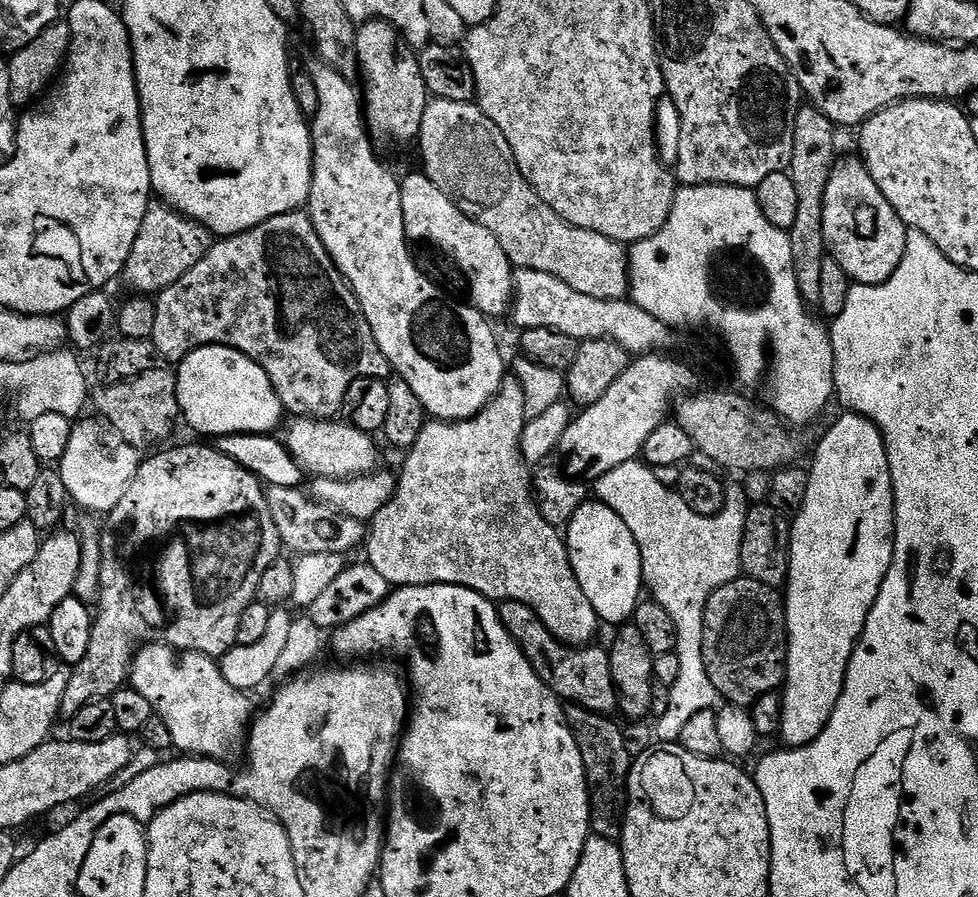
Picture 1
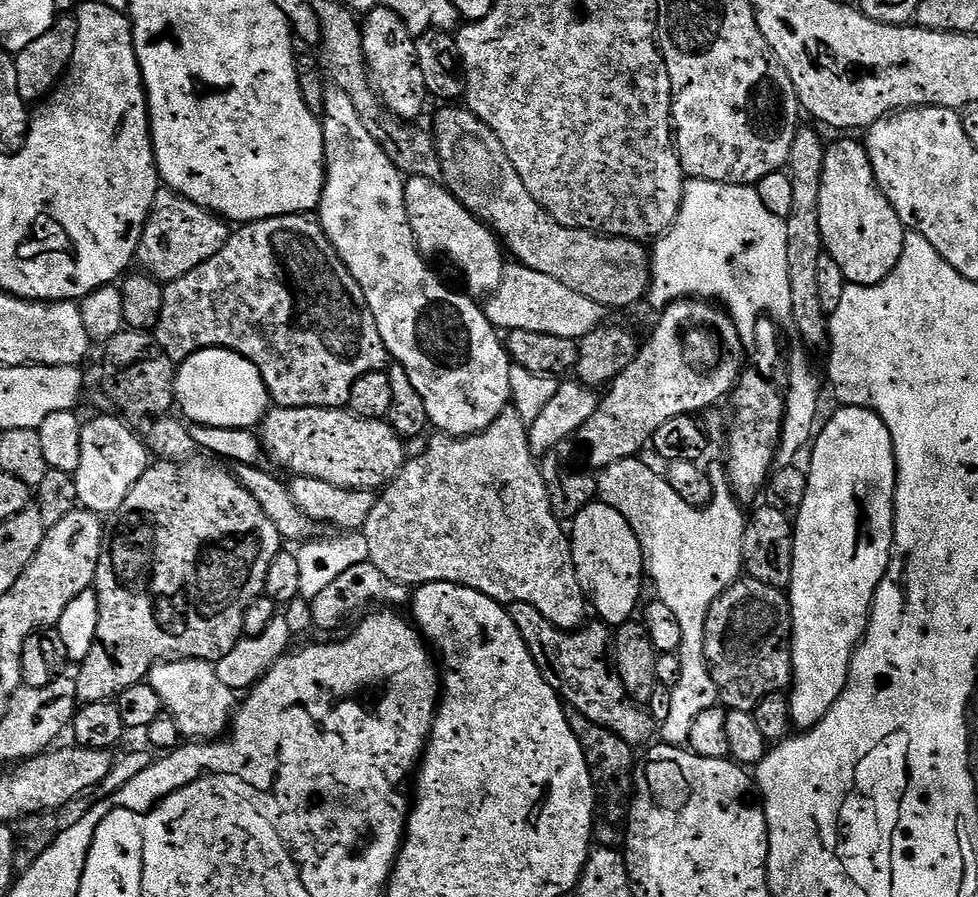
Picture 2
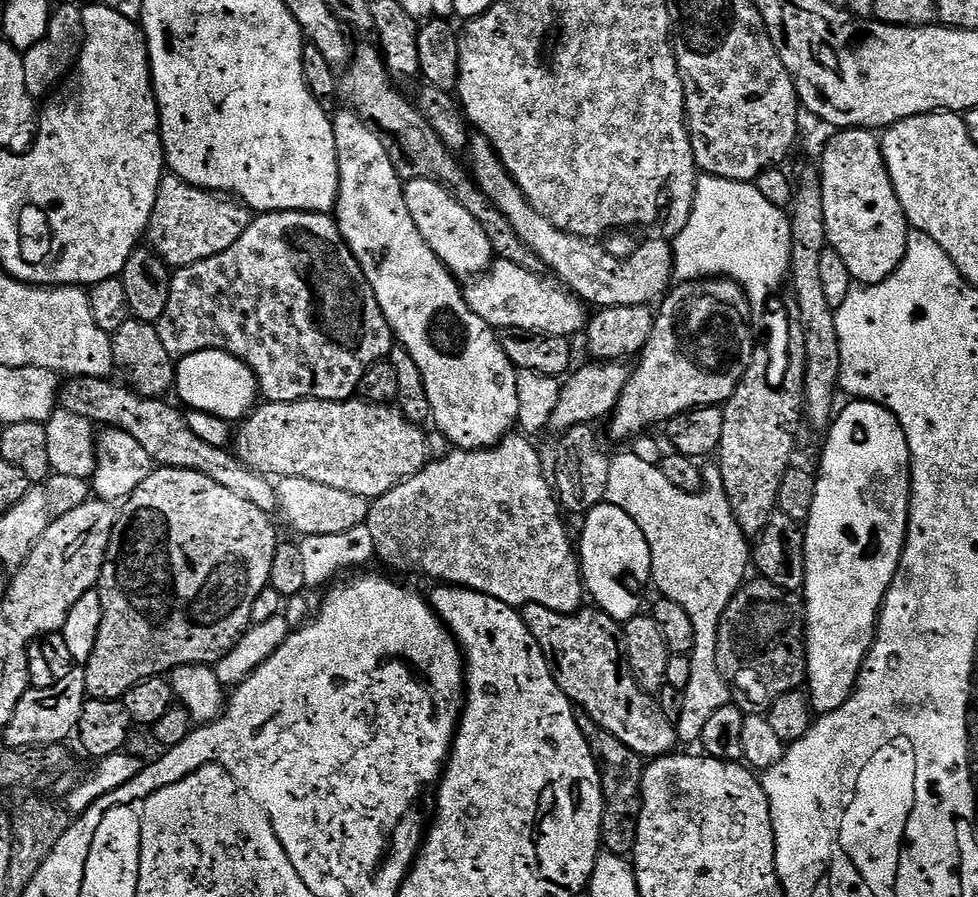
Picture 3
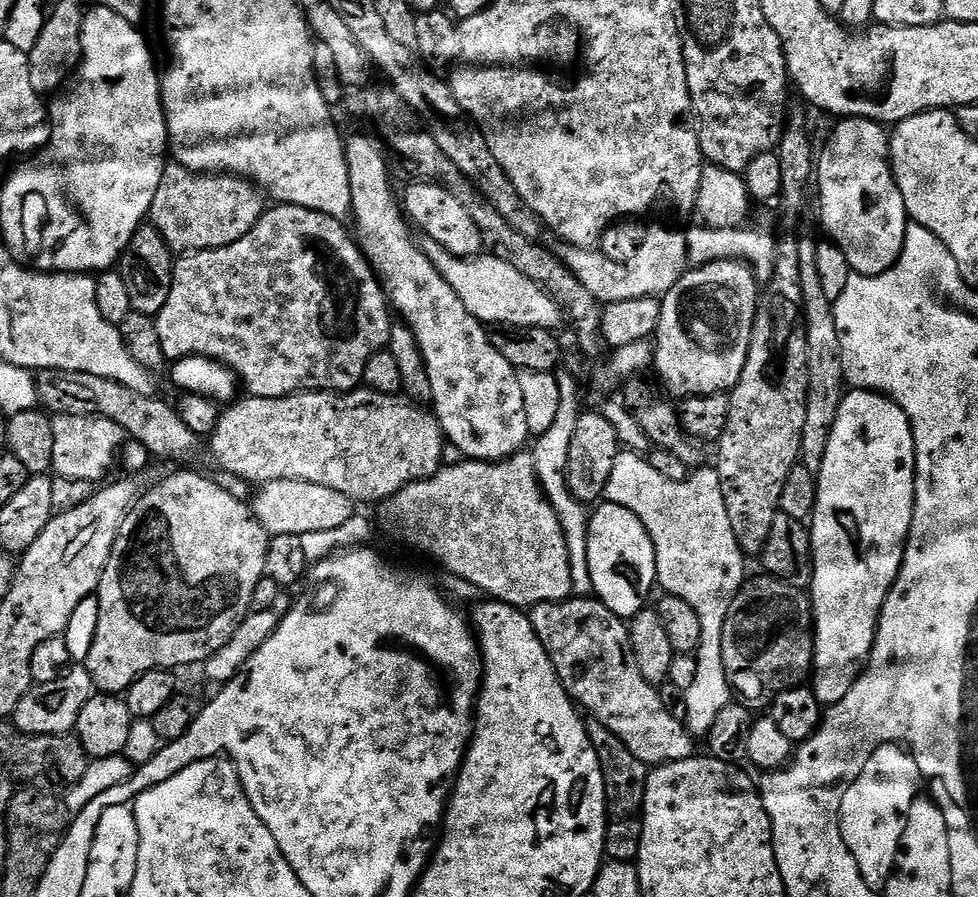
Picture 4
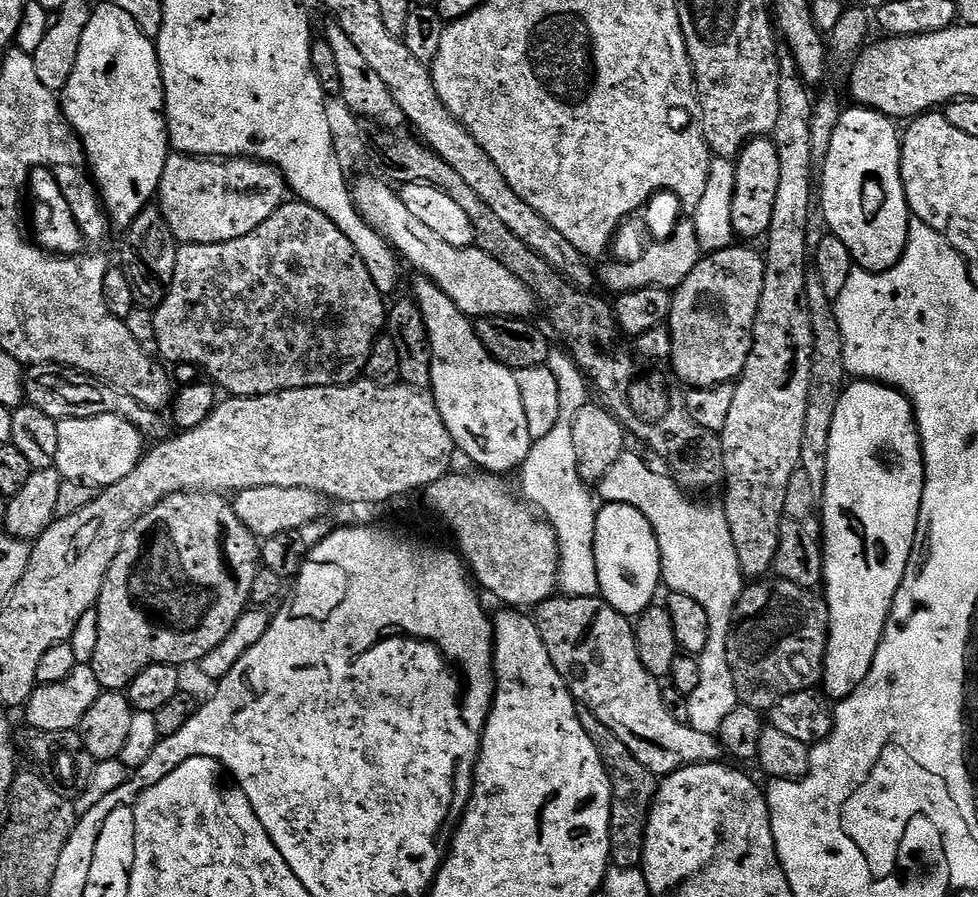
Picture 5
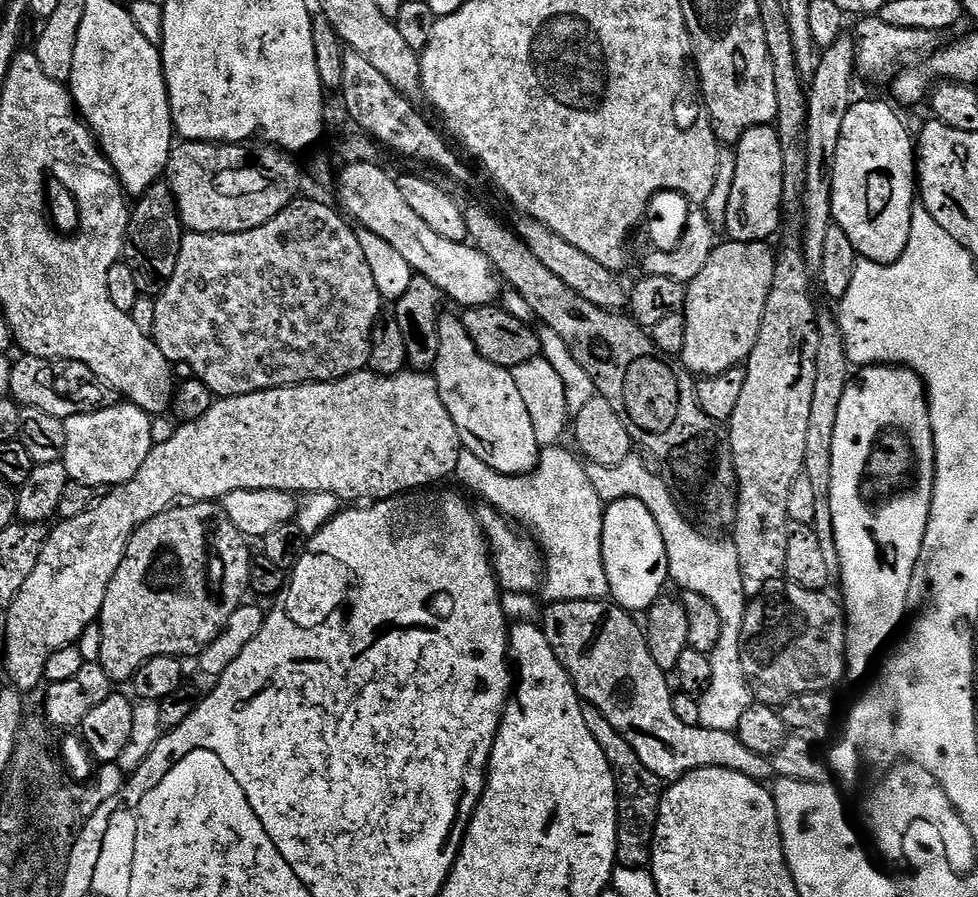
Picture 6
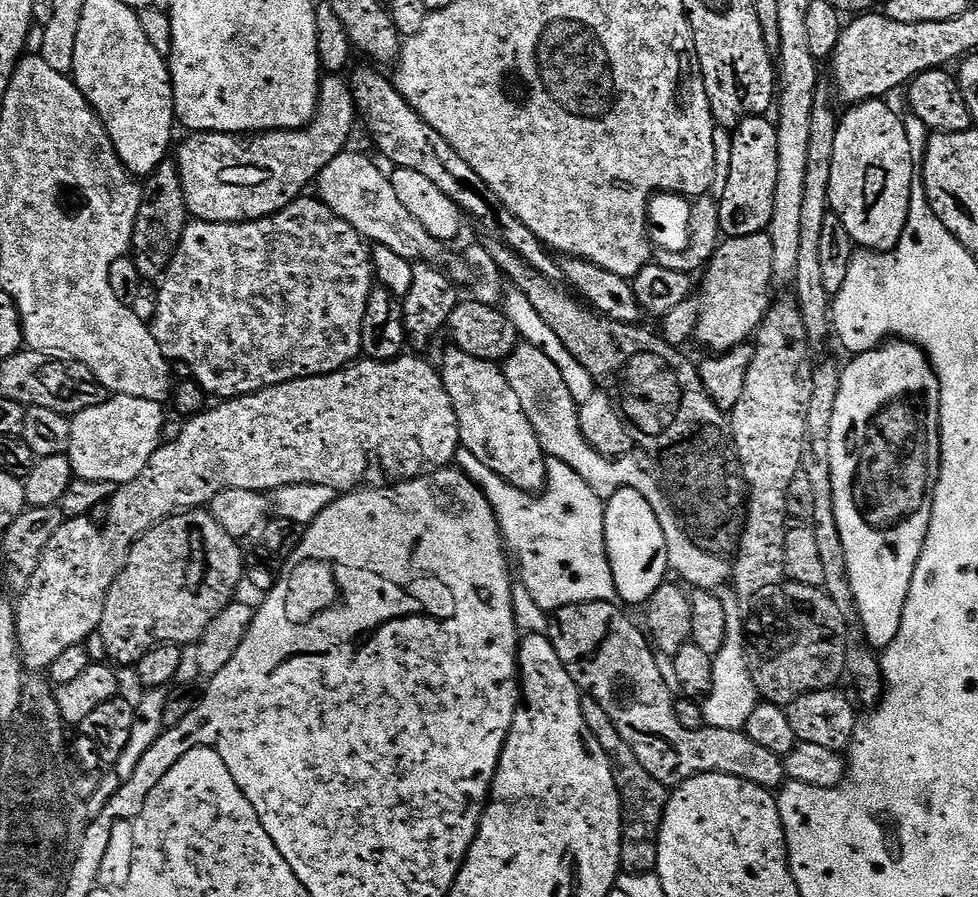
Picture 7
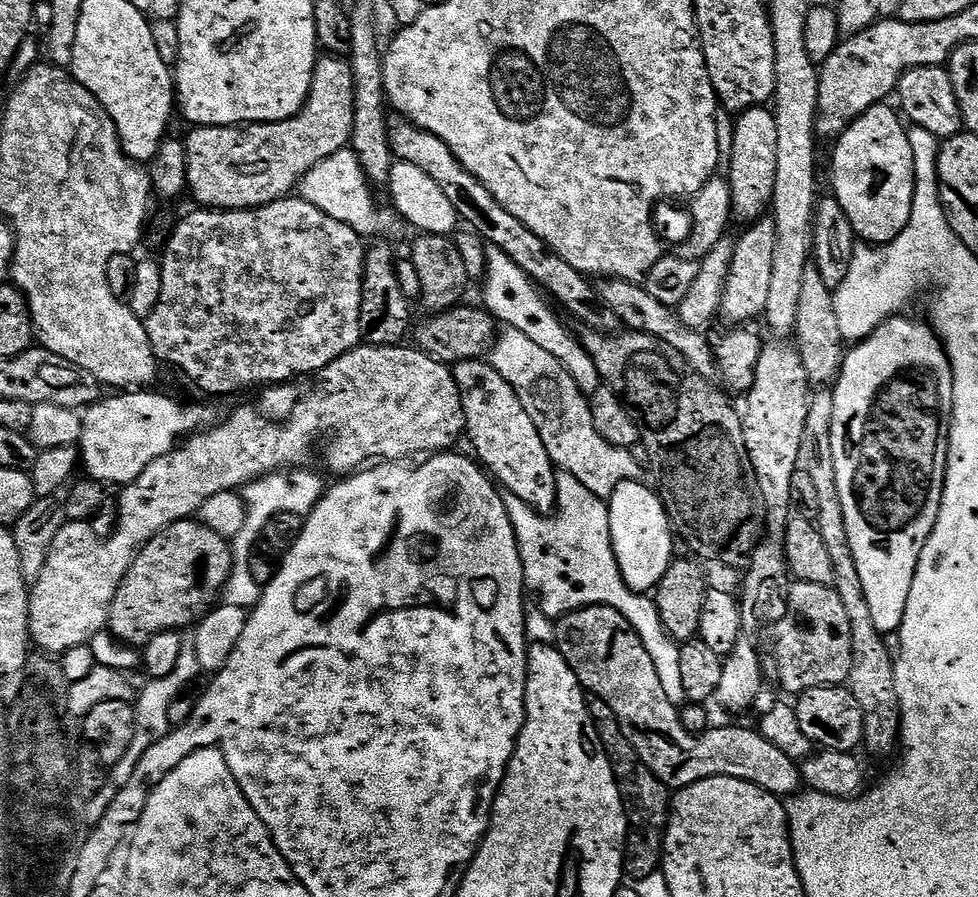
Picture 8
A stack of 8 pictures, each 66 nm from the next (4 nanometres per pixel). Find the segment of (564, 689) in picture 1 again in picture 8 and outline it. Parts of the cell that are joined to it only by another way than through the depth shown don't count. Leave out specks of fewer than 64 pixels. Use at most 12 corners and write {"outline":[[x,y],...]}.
{"outline":[[605,604],[554,645],[670,790],[711,776],[781,798],[800,764],[755,727],[695,736],[642,638]]}

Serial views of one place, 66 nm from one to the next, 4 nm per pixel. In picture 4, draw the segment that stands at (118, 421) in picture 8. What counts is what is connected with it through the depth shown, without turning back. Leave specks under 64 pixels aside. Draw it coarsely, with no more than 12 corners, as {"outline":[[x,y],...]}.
{"outline":[[52,416],[52,472],[100,482],[126,444],[118,422]]}

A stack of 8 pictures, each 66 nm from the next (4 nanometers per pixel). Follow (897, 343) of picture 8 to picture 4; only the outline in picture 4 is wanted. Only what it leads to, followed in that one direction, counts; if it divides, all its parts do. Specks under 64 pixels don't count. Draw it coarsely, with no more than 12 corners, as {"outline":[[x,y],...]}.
{"outline":[[852,390],[816,482],[821,706],[864,671],[916,501],[902,406]]}

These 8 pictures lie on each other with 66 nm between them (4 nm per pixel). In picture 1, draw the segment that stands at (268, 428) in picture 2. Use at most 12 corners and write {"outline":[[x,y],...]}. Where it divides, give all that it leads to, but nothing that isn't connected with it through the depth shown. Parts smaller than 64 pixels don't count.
{"outline":[[296,418],[286,447],[309,477],[377,471],[369,433],[339,419]]}

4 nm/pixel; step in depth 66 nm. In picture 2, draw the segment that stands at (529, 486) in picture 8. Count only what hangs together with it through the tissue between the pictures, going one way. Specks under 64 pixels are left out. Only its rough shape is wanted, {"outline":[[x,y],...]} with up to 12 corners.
{"outline":[[329,87],[318,219],[443,435],[512,399],[505,341],[423,260],[405,177]]}

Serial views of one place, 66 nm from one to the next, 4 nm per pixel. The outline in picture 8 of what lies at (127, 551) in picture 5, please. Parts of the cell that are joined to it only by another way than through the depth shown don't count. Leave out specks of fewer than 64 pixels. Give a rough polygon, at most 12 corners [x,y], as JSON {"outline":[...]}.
{"outline":[[196,518],[136,553],[107,631],[143,646],[221,599],[233,545]]}

